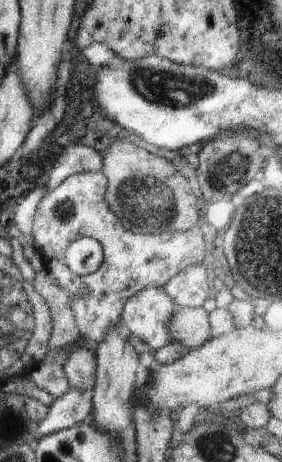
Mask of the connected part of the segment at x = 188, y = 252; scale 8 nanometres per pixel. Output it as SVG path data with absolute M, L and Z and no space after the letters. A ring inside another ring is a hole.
M101 171L72 174L56 189L44 195L40 200L32 224L31 235L34 252L40 253L44 267L53 275L54 280L60 284L60 287L71 293L73 297L71 308L81 337L85 339L86 344L89 339L98 343L101 339L104 339L106 332L112 326L120 325L124 304L135 293L152 286L155 288L163 287L172 279L172 276L186 270L187 267L204 265L210 258L205 244L209 234L197 234L193 231L161 231L152 234L135 234L133 231L127 230L106 203L106 186L107 179ZM78 238L94 238L100 243L104 253L105 260L102 265L94 273L85 276L76 275L68 267L65 258L66 248Z

